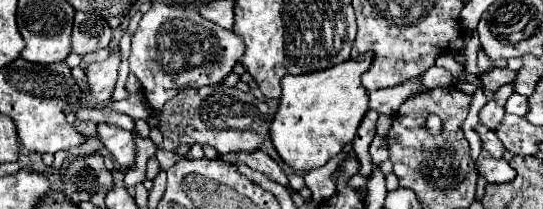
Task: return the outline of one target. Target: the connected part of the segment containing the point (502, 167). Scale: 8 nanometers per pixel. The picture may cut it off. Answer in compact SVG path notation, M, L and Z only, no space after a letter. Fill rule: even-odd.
M487 151L479 155L477 167L489 183L507 183L515 179L515 169L505 159L493 159Z

